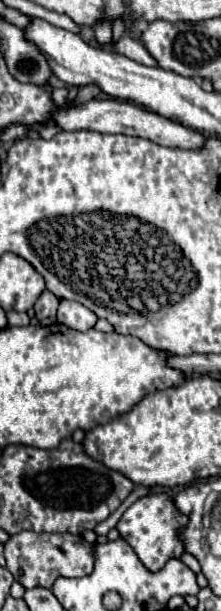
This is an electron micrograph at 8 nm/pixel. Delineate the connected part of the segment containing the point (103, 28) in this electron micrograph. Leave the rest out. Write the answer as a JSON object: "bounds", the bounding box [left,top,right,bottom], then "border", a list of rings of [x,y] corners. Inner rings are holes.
{"bounds":[94,21,112,49],"border":[[[102,21],[102,23],[98,23],[98,25],[94,27],[94,31],[96,31],[96,41],[98,41],[98,45],[106,49],[106,47],[110,45],[110,39],[112,39],[112,25],[110,25],[108,21]]]}

